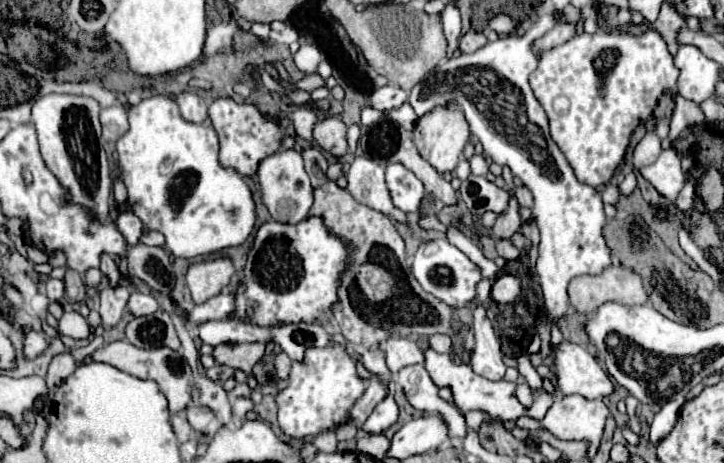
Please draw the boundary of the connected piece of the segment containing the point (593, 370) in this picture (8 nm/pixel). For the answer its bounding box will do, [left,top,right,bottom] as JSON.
[552,341,614,399]

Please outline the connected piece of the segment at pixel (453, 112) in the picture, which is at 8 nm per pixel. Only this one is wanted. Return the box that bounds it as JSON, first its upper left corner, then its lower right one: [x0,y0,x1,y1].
[414,105,470,171]

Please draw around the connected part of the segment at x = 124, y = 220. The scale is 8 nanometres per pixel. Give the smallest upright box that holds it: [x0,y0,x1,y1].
[116,211,142,249]

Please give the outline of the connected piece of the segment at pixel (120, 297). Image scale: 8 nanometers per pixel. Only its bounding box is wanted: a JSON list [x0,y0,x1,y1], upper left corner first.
[100,285,130,327]

